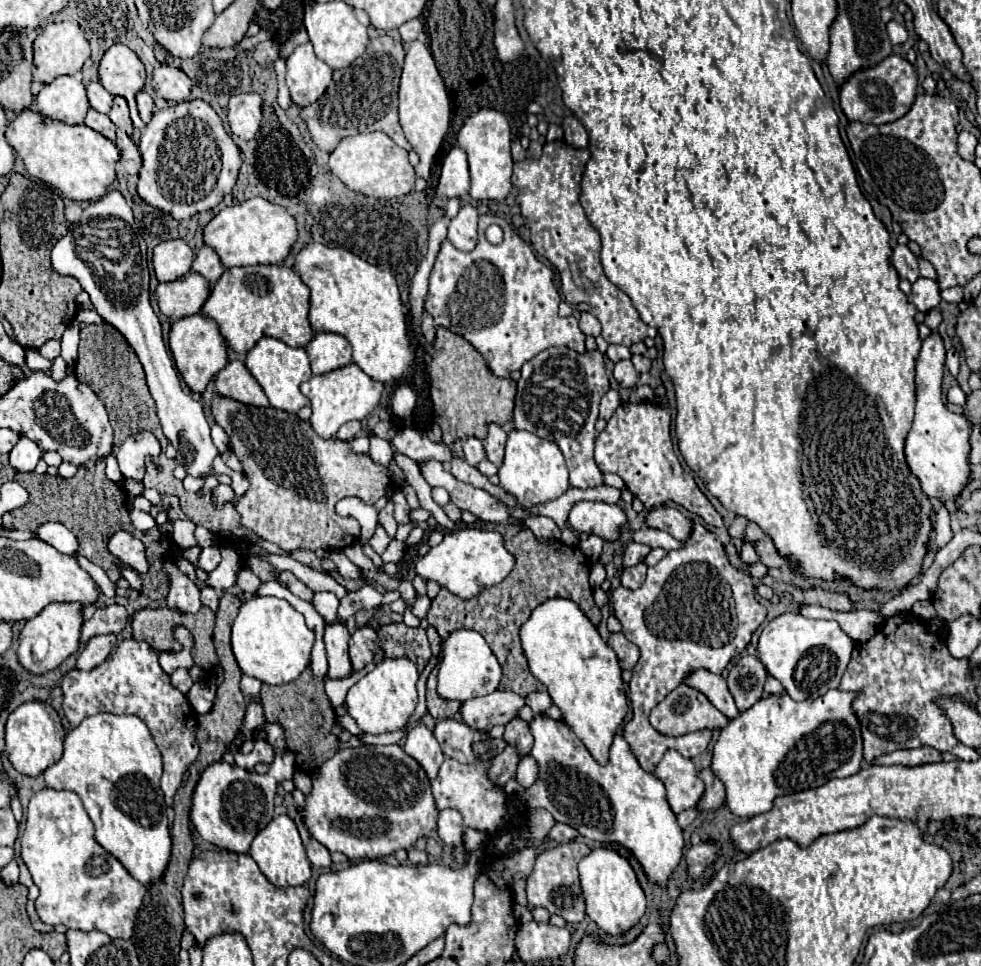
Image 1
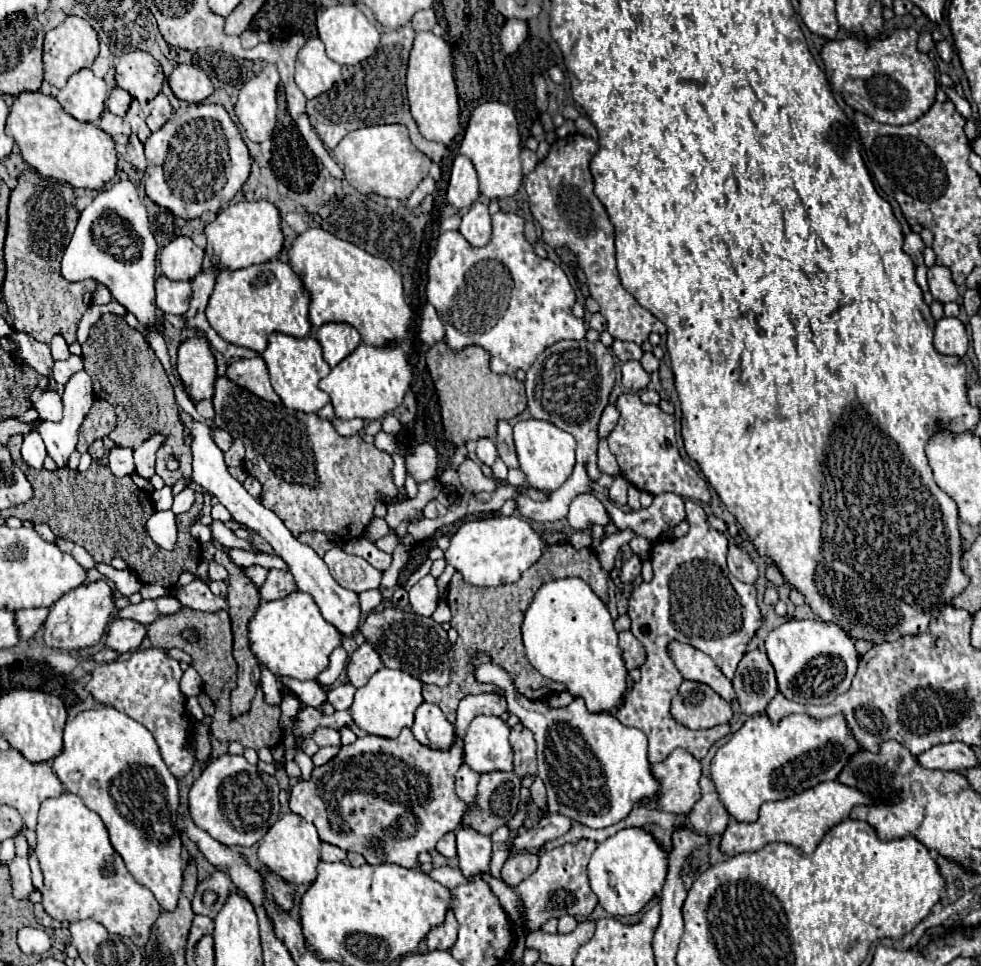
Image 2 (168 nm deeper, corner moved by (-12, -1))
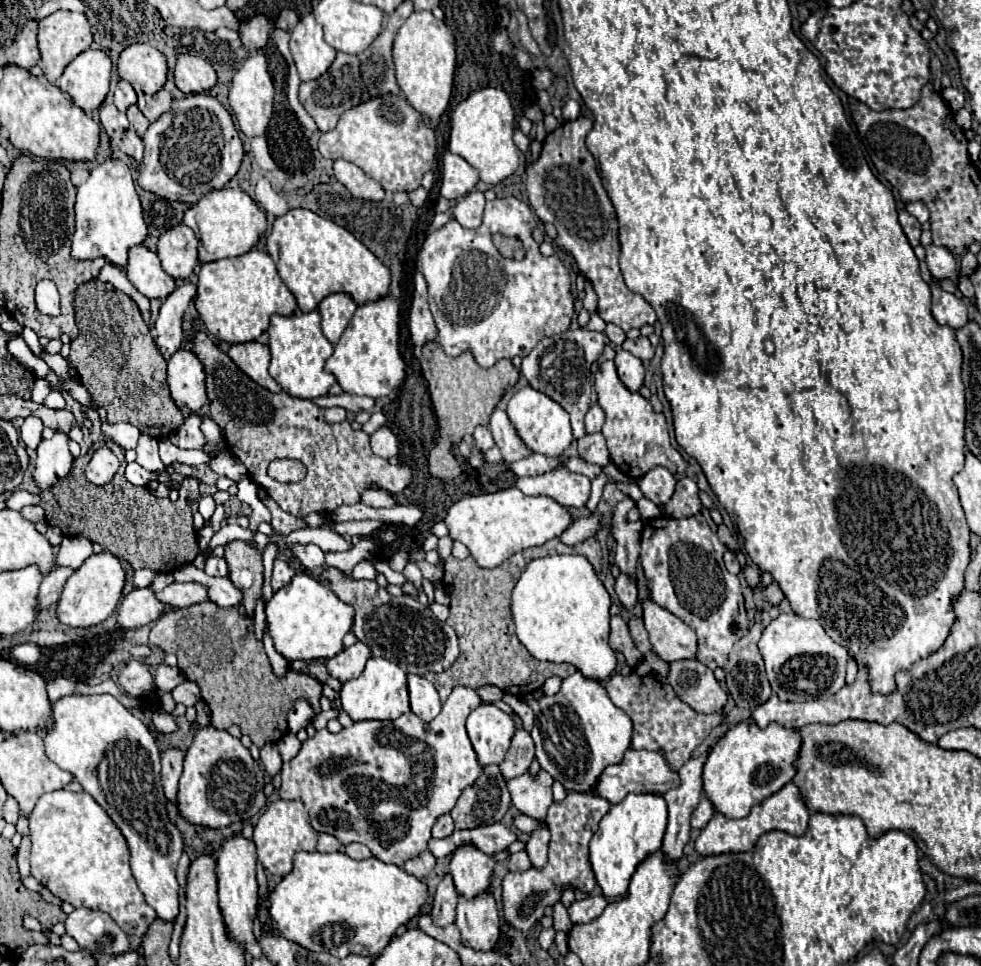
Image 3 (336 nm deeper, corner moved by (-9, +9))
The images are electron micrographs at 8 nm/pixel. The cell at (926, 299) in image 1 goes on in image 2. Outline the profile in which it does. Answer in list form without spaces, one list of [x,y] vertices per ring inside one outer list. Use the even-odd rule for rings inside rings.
[[[934,264],[928,270],[928,286],[930,286],[930,292],[936,302],[946,304],[946,302],[954,302],[958,298],[958,290],[948,274],[948,268],[944,268],[944,266]]]

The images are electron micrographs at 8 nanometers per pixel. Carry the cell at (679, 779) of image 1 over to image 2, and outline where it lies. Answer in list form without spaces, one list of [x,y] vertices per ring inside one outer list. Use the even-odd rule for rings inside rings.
[[[676,748],[664,762],[654,764],[652,774],[660,778],[662,798],[648,808],[688,814],[700,800],[700,762],[684,748]]]

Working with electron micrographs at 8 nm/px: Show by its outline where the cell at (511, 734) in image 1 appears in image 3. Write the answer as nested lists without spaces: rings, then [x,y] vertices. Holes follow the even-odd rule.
[[[517,730],[513,736],[513,742],[511,742],[511,748],[507,750],[505,760],[499,764],[503,778],[511,780],[511,778],[527,772],[533,758],[535,758],[535,748],[533,748],[531,736],[525,730]]]

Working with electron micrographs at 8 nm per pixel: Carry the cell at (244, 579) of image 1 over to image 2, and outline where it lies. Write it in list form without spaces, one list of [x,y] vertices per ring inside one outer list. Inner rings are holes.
[[[270,570],[266,582],[258,588],[260,598],[262,600],[278,600],[278,598],[286,598],[288,594],[296,592],[296,582],[292,578],[290,572],[284,570]]]

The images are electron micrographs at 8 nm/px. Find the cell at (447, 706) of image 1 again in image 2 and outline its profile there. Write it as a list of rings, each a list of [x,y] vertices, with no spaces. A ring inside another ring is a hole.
[[[554,544],[554,546],[546,546],[542,556],[538,558],[536,564],[532,564],[518,582],[512,584],[504,584],[504,586],[496,586],[496,588],[478,588],[478,586],[468,586],[460,574],[452,576],[450,582],[450,592],[448,592],[448,606],[452,610],[452,622],[450,626],[458,632],[458,640],[454,644],[454,662],[452,662],[452,670],[450,670],[450,684],[448,686],[434,686],[434,684],[424,684],[422,686],[422,694],[424,700],[430,704],[436,704],[446,720],[450,724],[454,724],[456,720],[456,710],[458,704],[464,696],[468,694],[482,694],[482,692],[496,692],[496,688],[492,686],[484,686],[478,684],[470,670],[468,670],[468,658],[472,654],[476,654],[476,650],[484,650],[484,654],[492,656],[494,662],[500,662],[512,676],[518,692],[530,700],[544,700],[552,694],[558,694],[564,690],[564,686],[560,686],[558,682],[552,682],[544,676],[540,676],[534,666],[528,662],[526,654],[524,654],[524,644],[522,644],[522,622],[524,622],[524,614],[528,610],[528,606],[532,604],[534,594],[540,590],[540,586],[544,586],[550,580],[558,580],[558,578],[582,578],[588,582],[588,586],[592,588],[592,592],[604,602],[608,604],[608,576],[606,572],[600,568],[600,562],[596,558],[596,552],[592,548],[582,548],[576,550],[572,544]]]

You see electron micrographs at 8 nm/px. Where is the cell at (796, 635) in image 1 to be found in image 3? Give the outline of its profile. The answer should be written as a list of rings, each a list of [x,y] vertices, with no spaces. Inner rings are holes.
[[[793,612],[779,614],[765,626],[759,640],[759,652],[767,662],[767,678],[773,692],[783,702],[805,702],[827,698],[845,686],[845,666],[849,654],[833,642],[817,620],[805,620]]]

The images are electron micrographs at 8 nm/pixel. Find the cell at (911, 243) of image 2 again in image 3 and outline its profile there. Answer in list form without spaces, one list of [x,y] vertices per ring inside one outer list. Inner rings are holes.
[[[901,210],[899,212],[899,224],[905,232],[905,236],[909,238],[911,246],[917,246],[919,244],[919,236],[921,236],[921,224],[915,216],[911,216],[907,210]]]

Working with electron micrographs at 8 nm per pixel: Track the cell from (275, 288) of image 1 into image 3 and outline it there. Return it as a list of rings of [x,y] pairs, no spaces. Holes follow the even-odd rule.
[[[251,250],[237,258],[225,258],[201,264],[195,308],[207,330],[221,342],[243,344],[257,340],[267,330],[273,314],[291,316],[297,312],[297,300],[281,280],[271,256]]]

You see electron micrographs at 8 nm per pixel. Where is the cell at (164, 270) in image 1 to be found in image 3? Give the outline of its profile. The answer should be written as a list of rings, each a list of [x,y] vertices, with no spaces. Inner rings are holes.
[[[179,224],[169,228],[165,234],[161,234],[159,246],[157,246],[157,254],[163,270],[175,280],[177,278],[185,280],[199,262],[197,246],[199,242],[189,226]]]

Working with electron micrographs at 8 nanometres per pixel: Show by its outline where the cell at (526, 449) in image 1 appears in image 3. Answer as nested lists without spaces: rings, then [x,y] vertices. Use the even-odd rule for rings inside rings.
[[[529,384],[513,394],[513,398],[507,404],[507,416],[515,424],[521,440],[535,452],[535,454],[545,454],[545,456],[559,456],[563,454],[573,436],[571,436],[571,424],[569,424],[569,414],[557,404],[553,398],[547,394],[531,388]]]

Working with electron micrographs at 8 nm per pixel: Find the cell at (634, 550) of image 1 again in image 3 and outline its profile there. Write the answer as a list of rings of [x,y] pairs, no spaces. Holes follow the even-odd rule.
[[[619,576],[615,582],[615,592],[623,604],[625,610],[633,610],[637,604],[637,586],[627,578],[627,576]]]

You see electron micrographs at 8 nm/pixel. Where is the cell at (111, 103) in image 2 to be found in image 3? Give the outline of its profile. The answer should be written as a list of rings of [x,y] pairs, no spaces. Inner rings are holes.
[[[119,80],[117,84],[117,90],[113,94],[113,100],[115,100],[115,106],[121,110],[121,112],[127,112],[129,106],[133,106],[137,102],[137,94],[133,90],[133,86],[125,80]]]

